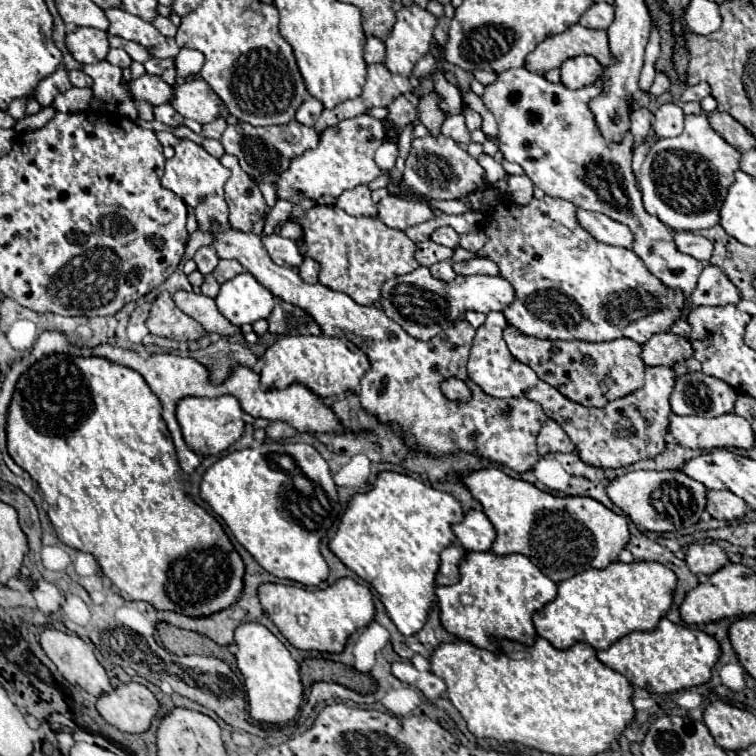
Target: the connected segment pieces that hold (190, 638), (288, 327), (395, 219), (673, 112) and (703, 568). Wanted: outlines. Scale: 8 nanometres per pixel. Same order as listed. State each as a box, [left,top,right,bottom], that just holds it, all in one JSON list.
[[157,623,235,669],[267,297,321,335],[377,195,433,229],[653,103,685,137],[685,543,729,575]]

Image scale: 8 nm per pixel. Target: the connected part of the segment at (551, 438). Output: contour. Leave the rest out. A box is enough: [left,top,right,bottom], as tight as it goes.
[537,419,575,455]

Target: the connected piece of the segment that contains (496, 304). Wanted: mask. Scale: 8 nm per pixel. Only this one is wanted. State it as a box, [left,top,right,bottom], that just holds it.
[381,267,515,341]

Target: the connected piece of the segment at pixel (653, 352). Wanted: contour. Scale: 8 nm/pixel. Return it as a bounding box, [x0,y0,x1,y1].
[641,333,693,367]

